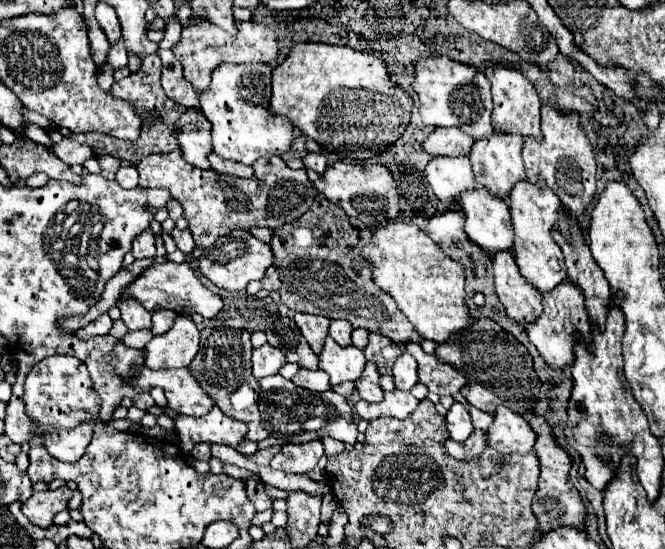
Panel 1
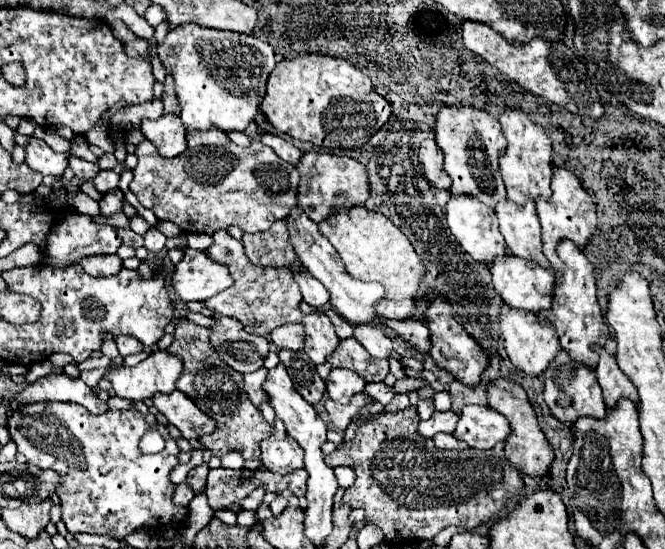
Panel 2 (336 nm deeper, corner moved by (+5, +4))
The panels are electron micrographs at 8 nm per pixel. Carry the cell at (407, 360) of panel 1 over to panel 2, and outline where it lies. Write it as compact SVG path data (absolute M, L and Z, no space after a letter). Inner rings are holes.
M355 326L353 336L367 348L373 358L389 360L393 356L393 340L375 326Z

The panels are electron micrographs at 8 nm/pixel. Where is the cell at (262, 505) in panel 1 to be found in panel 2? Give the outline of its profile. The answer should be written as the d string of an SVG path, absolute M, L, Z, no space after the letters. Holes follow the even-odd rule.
M213 468L209 470L209 478L207 478L207 498L209 498L209 506L213 510L223 510L231 504L239 504L243 498L247 498L255 488L265 488L265 492L283 492L283 490L291 490L295 496L303 496L305 494L305 482L307 482L307 470L299 468L293 470L291 474L273 474L269 470L249 470L249 468L241 468L241 470L231 470L231 468Z

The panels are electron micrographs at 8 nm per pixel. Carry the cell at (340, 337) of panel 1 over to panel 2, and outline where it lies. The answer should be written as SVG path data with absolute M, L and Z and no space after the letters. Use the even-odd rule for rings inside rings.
M301 270L301 272L295 272L295 280L301 288L301 294L303 294L303 300L313 306L315 310L325 310L327 304L329 304L329 292L325 290L325 286L315 280L307 270Z

